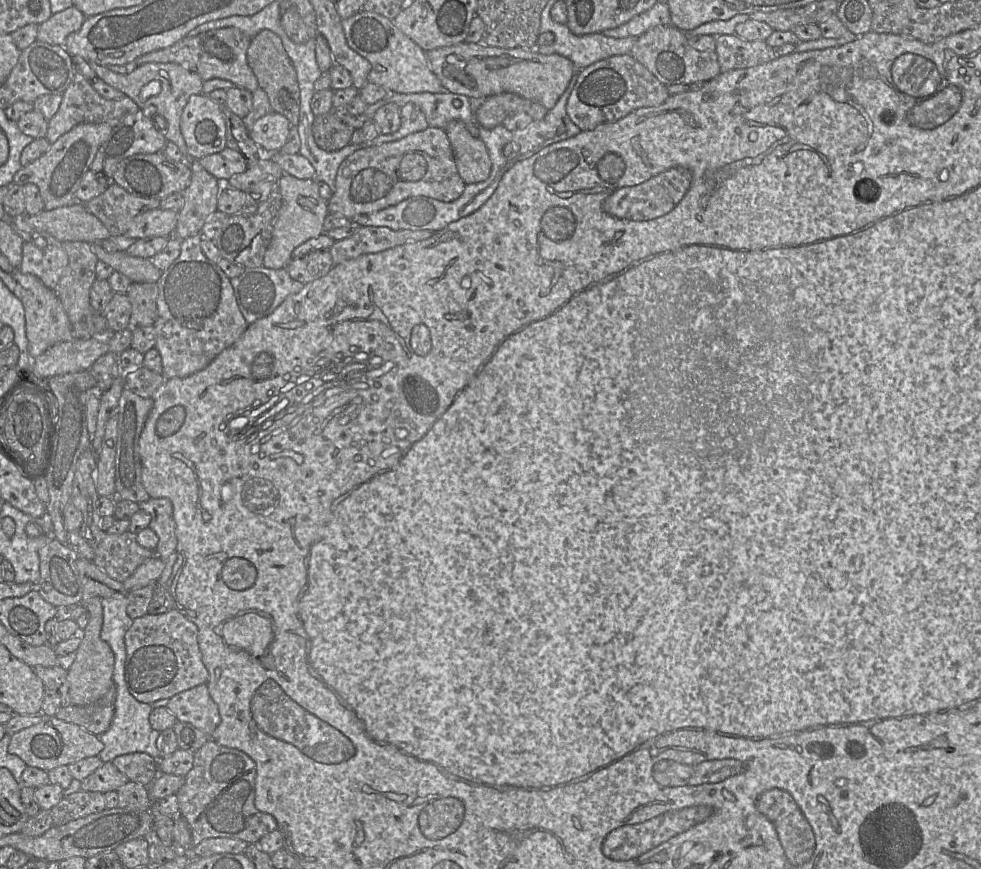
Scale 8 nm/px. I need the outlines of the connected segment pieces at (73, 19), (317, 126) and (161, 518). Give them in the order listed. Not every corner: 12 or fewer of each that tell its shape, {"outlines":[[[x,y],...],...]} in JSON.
{"outlines":[[[75,6],[39,25],[37,41],[64,46],[86,16]],[[331,110],[315,116],[319,148],[338,151],[351,143],[355,129]],[[168,498],[138,503],[158,536],[155,556],[176,551],[173,505]]]}

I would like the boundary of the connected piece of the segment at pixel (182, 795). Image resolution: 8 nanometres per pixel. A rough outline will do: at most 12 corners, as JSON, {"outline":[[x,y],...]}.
{"outline":[[209,739],[176,793],[192,847],[255,844],[278,828],[255,807],[255,762]]}

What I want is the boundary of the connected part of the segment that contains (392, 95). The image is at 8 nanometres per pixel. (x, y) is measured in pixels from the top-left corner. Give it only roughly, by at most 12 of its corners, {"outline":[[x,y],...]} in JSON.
{"outline":[[389,92],[368,105],[364,115],[388,103],[417,105],[429,127],[463,122],[479,137],[469,97],[454,93]]}

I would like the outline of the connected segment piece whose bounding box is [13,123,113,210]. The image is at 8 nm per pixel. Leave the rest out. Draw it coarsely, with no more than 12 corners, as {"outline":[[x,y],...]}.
{"outline":[[79,124],[22,167],[44,210],[76,191],[113,127]]}

